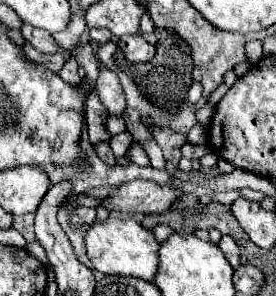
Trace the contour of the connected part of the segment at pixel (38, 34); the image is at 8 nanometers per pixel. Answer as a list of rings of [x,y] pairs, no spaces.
[[[23,25],[21,32],[27,42],[33,45],[37,50],[40,50],[40,52],[58,52],[66,61],[72,56],[71,52],[56,49],[52,35],[45,30],[37,29],[30,25]]]

